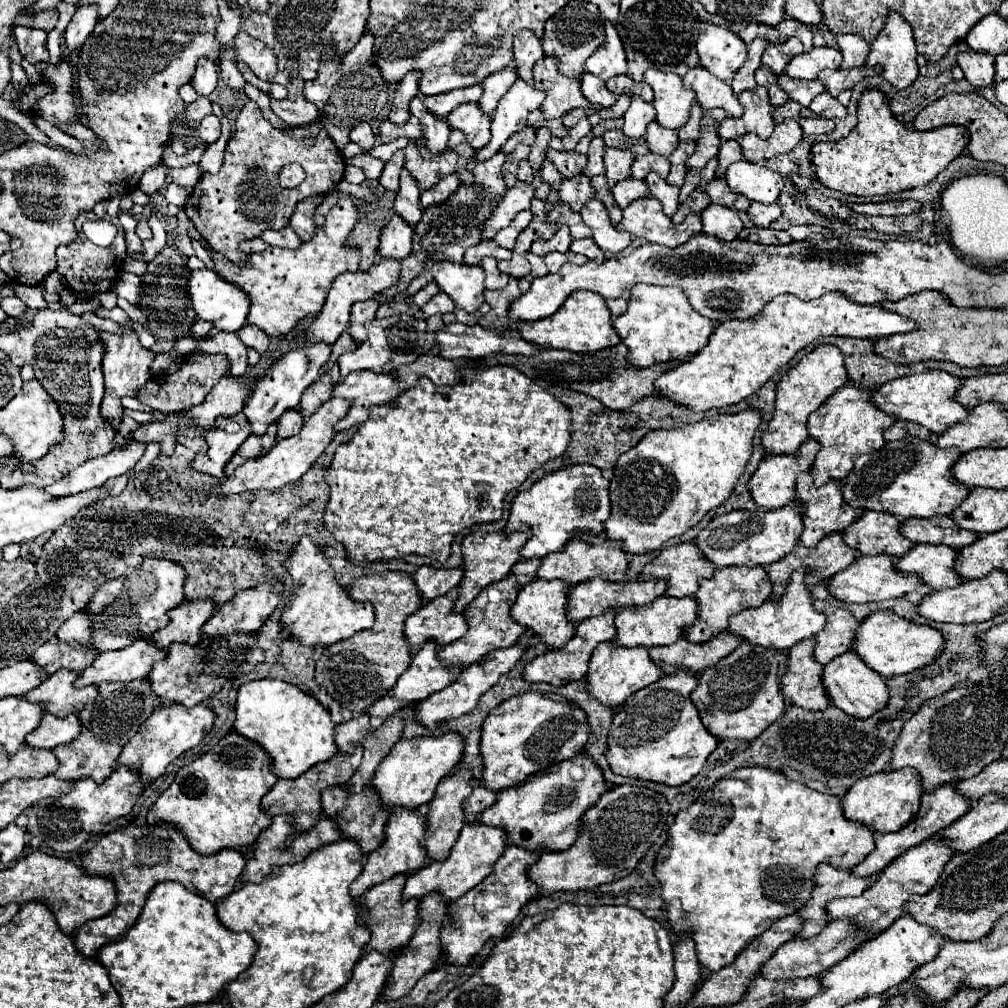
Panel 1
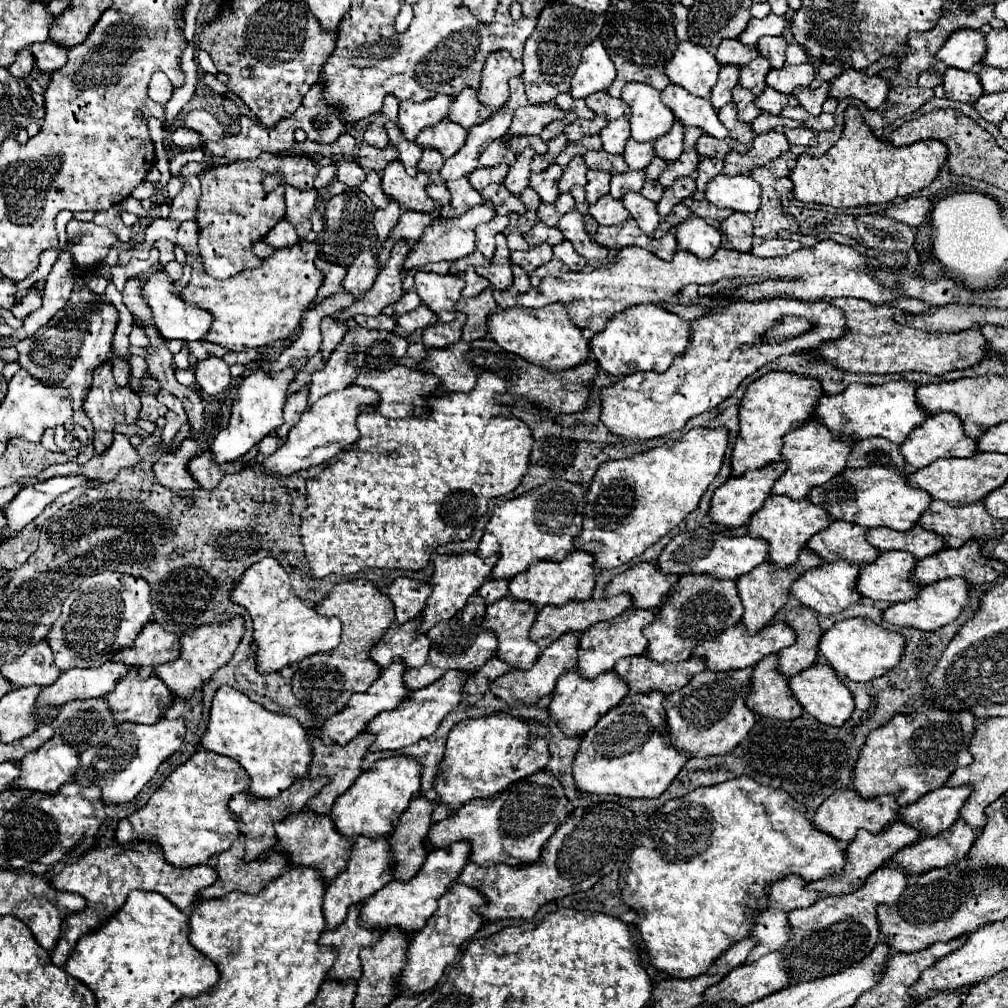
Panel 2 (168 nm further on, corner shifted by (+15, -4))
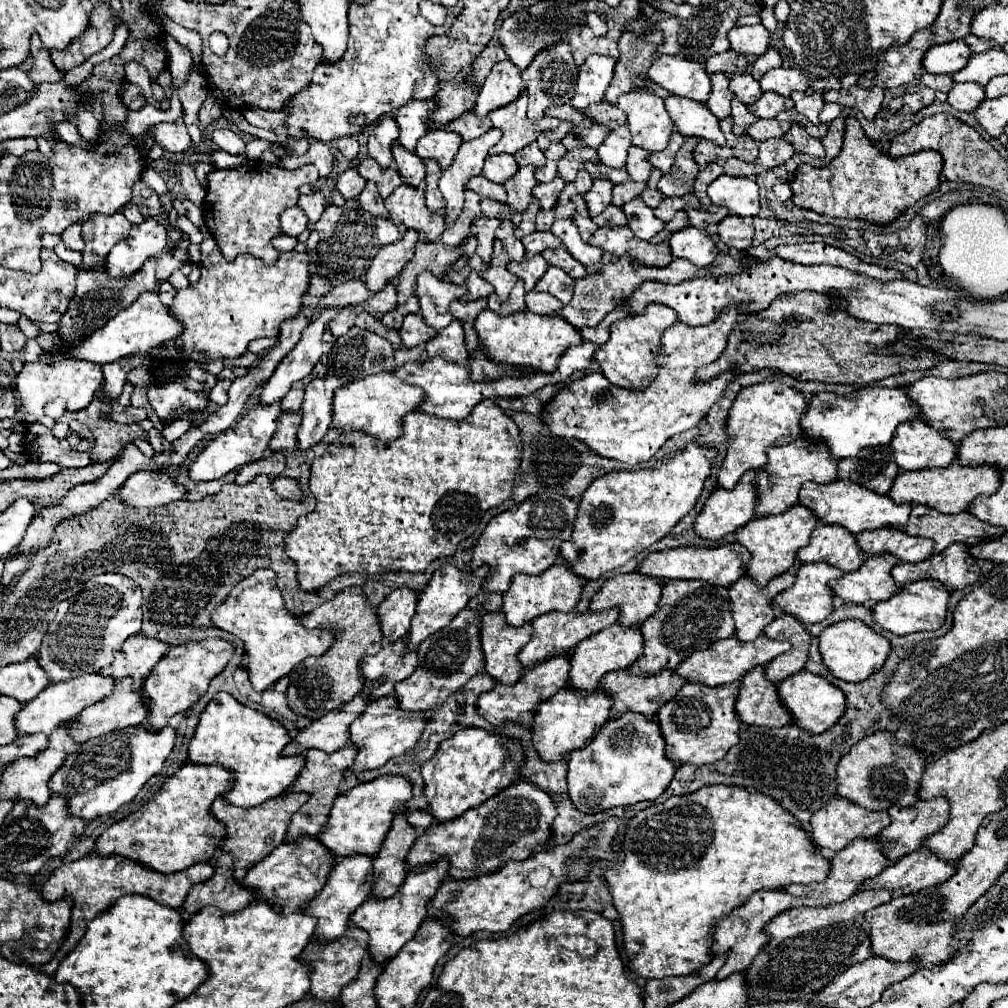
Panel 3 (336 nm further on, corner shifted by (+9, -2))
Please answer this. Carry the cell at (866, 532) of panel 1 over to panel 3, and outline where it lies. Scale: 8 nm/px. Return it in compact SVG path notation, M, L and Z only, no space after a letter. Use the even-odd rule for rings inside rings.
M816 525L810 543L798 551L798 561L824 561L842 571L856 571L864 563L864 553L856 543L856 535L842 525Z

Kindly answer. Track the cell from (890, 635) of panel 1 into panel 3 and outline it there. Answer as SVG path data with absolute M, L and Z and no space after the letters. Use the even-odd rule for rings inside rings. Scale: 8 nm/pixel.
M846 619L826 627L818 639L820 639L820 653L824 659L824 665L838 679L844 679L850 683L860 683L870 675L874 675L878 669L882 669L890 653L890 643L880 633L872 631L868 625L862 625L862 621L854 621L854 619Z

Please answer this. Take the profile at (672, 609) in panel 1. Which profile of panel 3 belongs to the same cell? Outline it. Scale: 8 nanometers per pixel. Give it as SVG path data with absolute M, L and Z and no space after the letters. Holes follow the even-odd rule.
M614 623L608 629L602 629L600 633L594 633L590 639L584 639L576 645L576 649L570 655L570 685L584 693L592 693L598 689L598 681L602 675L606 675L608 671L630 667L642 655L642 649L644 637L640 627L624 629L620 623Z

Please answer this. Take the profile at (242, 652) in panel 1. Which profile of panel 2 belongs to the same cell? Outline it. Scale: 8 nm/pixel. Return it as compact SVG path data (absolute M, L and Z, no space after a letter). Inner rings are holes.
M128 671L116 685L116 689L112 693L108 693L104 697L114 723L146 723L152 725L156 723L162 713L172 707L172 695L168 691L168 687L164 687L164 683L160 683L160 679L156 679L154 675L150 675L148 679L140 679L136 675L136 671Z

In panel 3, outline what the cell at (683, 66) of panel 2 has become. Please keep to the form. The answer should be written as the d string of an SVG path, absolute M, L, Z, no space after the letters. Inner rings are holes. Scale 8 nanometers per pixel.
M660 55L652 63L648 77L672 95L690 97L702 103L710 97L710 75L706 75L706 67L682 55Z

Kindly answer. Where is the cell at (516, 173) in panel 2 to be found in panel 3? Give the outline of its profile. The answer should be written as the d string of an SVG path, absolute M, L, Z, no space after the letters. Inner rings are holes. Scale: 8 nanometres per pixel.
M530 165L526 167L520 167L518 173L514 173L514 177L510 177L510 181L506 181L506 193L508 193L508 199L506 203L516 209L516 211L524 211L528 207L528 203L534 199L532 197L532 189L534 185L538 183L534 179L534 171L536 169L530 169Z

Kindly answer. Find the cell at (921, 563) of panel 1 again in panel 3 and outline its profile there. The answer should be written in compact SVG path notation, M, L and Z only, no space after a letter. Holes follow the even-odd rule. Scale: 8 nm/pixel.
M872 555L858 571L846 573L830 585L834 593L846 603L884 601L900 591L900 585L892 577L894 565L898 565L894 555Z

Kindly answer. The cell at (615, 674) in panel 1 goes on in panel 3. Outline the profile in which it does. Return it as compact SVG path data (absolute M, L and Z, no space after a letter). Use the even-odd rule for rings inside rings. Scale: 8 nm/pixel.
M564 687L560 689L560 693L556 693L554 697L550 697L548 701L542 701L542 705L536 711L534 717L534 747L538 749L540 757L544 761L556 761L562 755L584 747L586 743L590 743L594 739L594 735L598 733L598 729L594 727L602 727L608 719L610 719L610 695L602 693L602 691L594 691L590 697L582 695L582 691L574 689L574 687Z

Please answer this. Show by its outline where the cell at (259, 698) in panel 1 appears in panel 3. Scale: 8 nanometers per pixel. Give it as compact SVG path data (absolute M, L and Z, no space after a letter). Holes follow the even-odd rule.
M220 691L218 699L212 699L200 715L200 723L188 745L188 759L192 763L220 763L234 771L234 787L224 795L224 799L232 805L250 809L282 795L306 765L302 755L282 755L282 749L290 741L292 737L276 719L270 719L268 715L242 705L230 693Z

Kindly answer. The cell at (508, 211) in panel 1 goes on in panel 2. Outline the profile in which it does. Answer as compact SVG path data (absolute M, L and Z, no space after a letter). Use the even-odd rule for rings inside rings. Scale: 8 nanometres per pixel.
M482 203L472 207L468 213L456 217L456 219L436 219L424 233L422 237L412 245L412 251L408 253L404 261L404 271L410 271L418 265L430 263L430 261L456 261L474 251L474 227L480 223L488 223L494 217L494 205L492 203Z

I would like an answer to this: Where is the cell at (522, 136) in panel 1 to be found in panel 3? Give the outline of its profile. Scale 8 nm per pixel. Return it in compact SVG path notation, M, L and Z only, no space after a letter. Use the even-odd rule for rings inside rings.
M488 155L484 161L482 175L494 183L504 183L518 171L518 165L514 161L514 155Z

